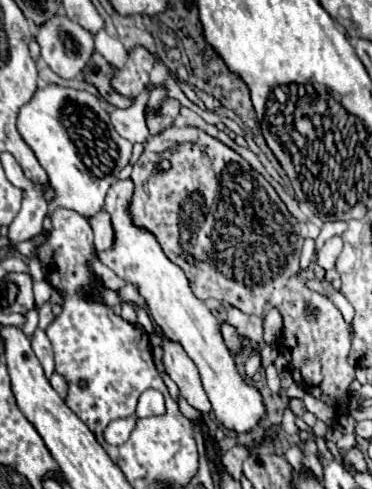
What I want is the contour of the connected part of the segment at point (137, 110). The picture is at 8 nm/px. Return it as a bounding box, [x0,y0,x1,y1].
[110,95,148,143]

